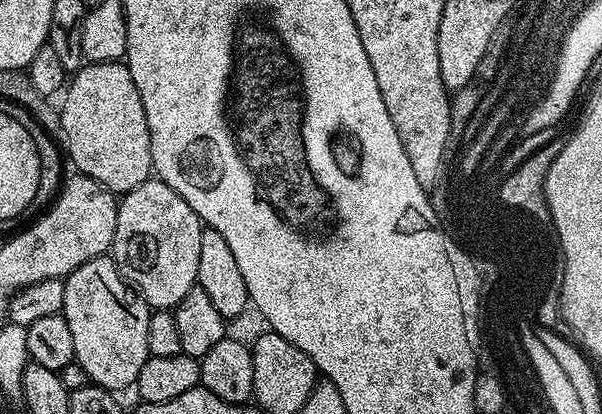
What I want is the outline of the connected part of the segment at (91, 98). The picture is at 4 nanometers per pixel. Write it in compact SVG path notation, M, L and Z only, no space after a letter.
M125 62L86 63L82 70L73 72L61 99L60 143L64 148L65 158L69 162L70 159L74 162L73 170L77 174L92 177L101 187L115 193L125 193L136 189L136 185L151 178L154 162L152 161L148 117L144 117L144 101L140 101L136 81L132 81L132 73L126 68Z

